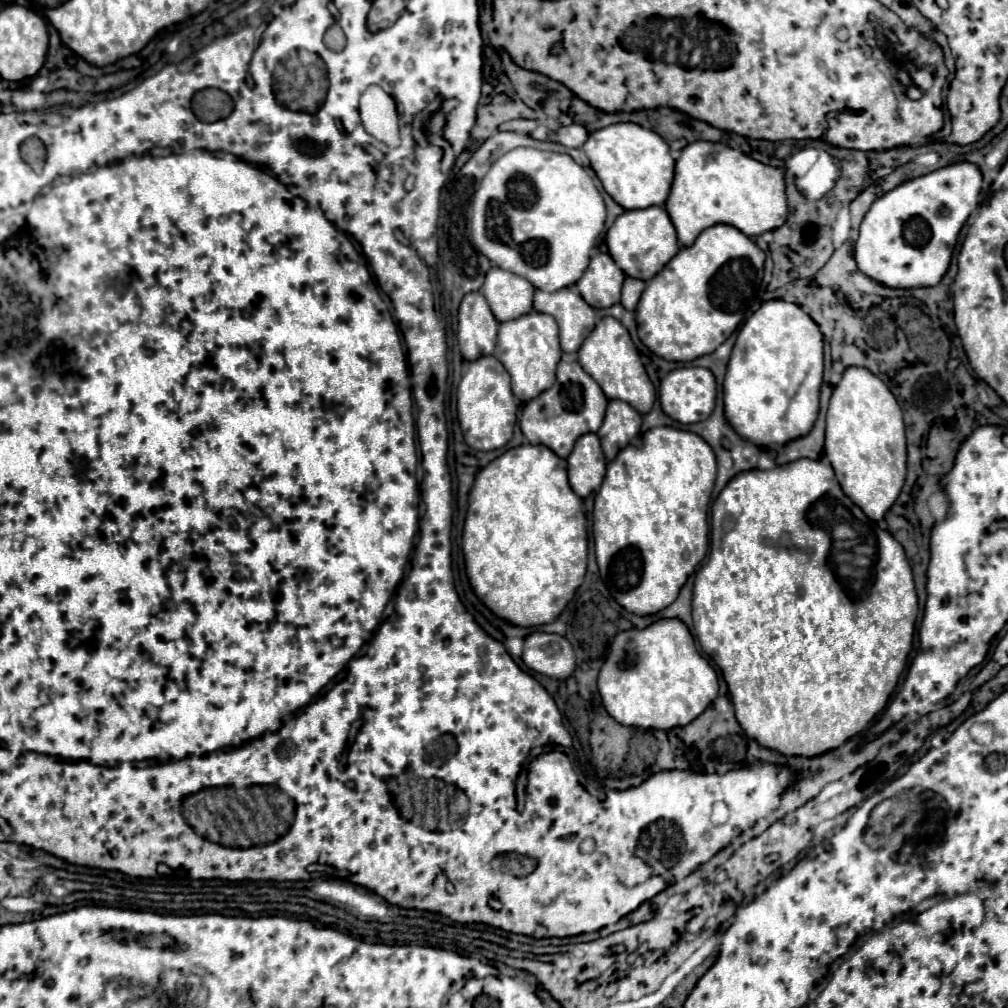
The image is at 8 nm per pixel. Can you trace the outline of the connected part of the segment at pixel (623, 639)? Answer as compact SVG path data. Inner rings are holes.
M658 620L644 630L620 632L600 670L598 690L608 714L622 726L638 726L646 730L670 730L686 726L698 718L718 696L718 676L704 660L694 644L690 630L680 620Z

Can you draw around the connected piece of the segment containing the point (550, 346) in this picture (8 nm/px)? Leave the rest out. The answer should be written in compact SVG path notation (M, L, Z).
M530 312L516 320L508 320L500 324L498 344L494 356L504 364L506 372L512 380L512 392L520 402L530 402L544 390L552 386L556 380L556 364L560 362L562 350L558 344L558 324L552 316Z

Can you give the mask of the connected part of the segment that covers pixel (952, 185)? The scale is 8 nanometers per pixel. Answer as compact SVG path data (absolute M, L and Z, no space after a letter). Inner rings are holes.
M970 162L952 164L940 170L934 170L926 176L908 180L888 194L880 196L864 216L860 224L860 236L854 244L854 258L858 268L876 280L878 284L884 284L888 288L928 288L936 286L942 276L948 270L950 258L952 258L952 246L956 244L958 232L968 220L968 216L978 206L978 194L980 194L980 182L982 174L978 166Z

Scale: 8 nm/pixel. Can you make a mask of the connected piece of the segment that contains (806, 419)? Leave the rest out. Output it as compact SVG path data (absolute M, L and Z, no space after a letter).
M784 300L764 302L736 336L724 378L724 414L736 434L760 448L782 448L806 436L820 408L820 386L824 372L824 342L818 325L800 306Z

